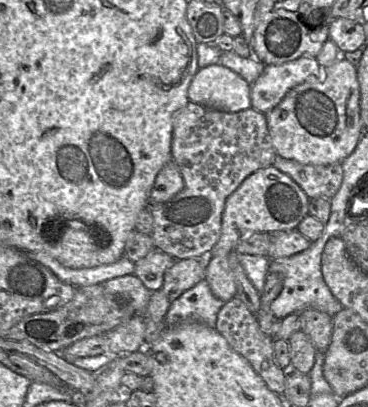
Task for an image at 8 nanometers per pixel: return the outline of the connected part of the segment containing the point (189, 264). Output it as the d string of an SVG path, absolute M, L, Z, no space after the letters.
M210 252L204 253L201 257L176 260L174 265L165 272L160 290L171 303L198 282L205 280L205 269L210 259Z

